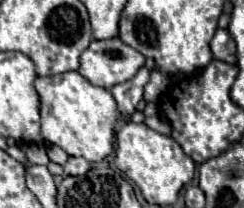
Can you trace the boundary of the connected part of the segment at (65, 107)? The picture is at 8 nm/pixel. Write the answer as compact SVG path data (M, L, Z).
M78 71L38 77L34 87L42 101L40 115L44 141L62 147L72 157L84 157L90 163L100 163L114 151L114 125L120 113L108 89L92 85Z

